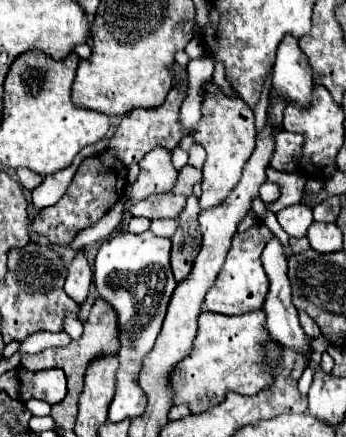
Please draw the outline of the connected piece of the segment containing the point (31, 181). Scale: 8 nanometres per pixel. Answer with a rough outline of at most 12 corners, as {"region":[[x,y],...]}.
{"region":[[18,169],[16,177],[28,191],[42,183],[42,175]]}

